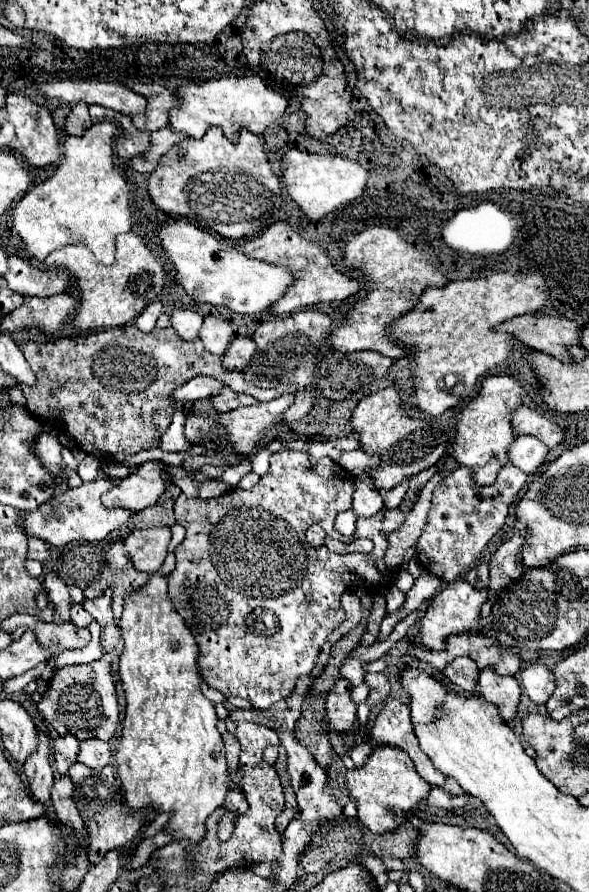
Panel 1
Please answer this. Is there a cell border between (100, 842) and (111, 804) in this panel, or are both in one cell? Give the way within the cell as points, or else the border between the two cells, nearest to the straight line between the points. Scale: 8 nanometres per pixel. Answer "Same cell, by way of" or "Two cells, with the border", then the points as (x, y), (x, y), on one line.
Same cell, by way of (105, 835)

